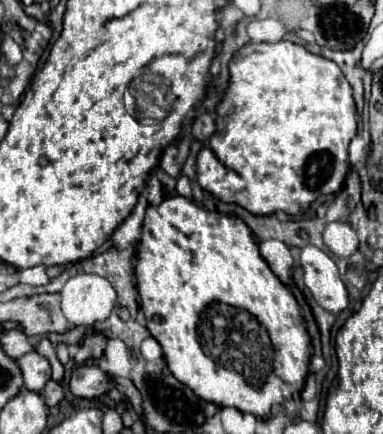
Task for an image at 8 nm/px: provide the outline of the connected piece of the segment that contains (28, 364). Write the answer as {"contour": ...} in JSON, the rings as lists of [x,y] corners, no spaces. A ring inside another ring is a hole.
{"contour":[[[28,352],[28,354],[20,356],[16,362],[18,362],[20,370],[22,370],[24,386],[26,386],[28,390],[40,392],[40,390],[46,386],[46,382],[50,380],[52,368],[50,368],[48,358],[44,358],[42,354],[38,354],[38,352]]]}

